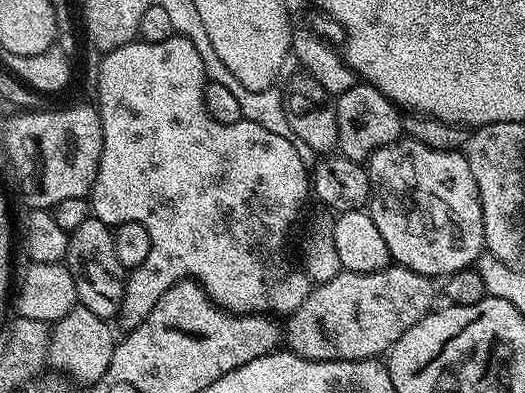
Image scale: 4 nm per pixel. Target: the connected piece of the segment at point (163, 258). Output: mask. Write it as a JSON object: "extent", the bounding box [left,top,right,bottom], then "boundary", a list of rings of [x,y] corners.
{"extent":[90,36,313,331],"boundary":[[[173,36],[166,40],[157,42],[145,42],[143,40],[133,40],[122,44],[118,48],[107,51],[100,62],[100,71],[96,74],[96,98],[100,112],[100,123],[102,124],[102,156],[98,164],[96,179],[92,185],[90,195],[90,210],[96,216],[109,216],[108,214],[124,214],[127,221],[137,222],[150,232],[150,252],[146,255],[146,260],[138,264],[136,270],[127,275],[124,283],[124,300],[120,304],[118,322],[124,325],[125,331],[138,328],[146,316],[162,300],[166,288],[170,288],[176,282],[185,280],[195,280],[200,283],[208,297],[216,306],[228,310],[231,314],[267,314],[269,316],[287,316],[292,314],[300,307],[302,300],[313,288],[313,281],[306,275],[299,265],[296,266],[284,255],[284,245],[288,242],[288,233],[292,230],[292,225],[296,222],[296,217],[300,214],[300,209],[304,206],[304,201],[310,198],[310,170],[298,156],[294,148],[292,138],[277,136],[274,132],[266,132],[253,122],[240,121],[238,124],[218,124],[206,112],[204,103],[204,84],[206,75],[201,47],[195,46],[193,39],[188,36]]]}

